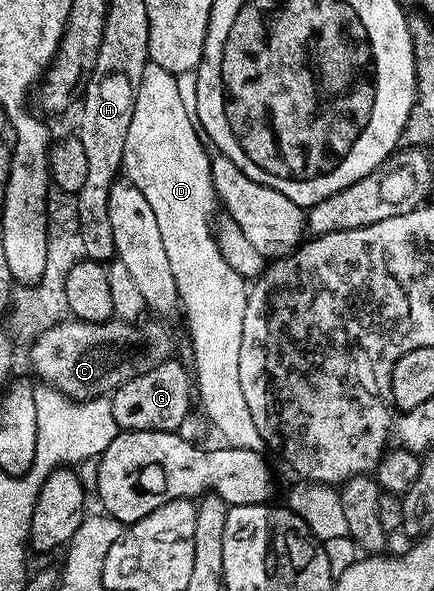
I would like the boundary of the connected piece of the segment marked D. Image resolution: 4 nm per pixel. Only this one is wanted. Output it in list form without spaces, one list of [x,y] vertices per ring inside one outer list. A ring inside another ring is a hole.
[[[146,62],[143,69],[143,81],[139,85],[139,93],[135,101],[135,113],[131,117],[131,129],[127,129],[126,144],[124,146],[124,161],[122,163],[122,172],[124,178],[138,190],[138,196],[149,202],[152,210],[157,218],[161,235],[163,235],[163,243],[169,261],[171,262],[171,270],[175,276],[176,285],[178,287],[178,295],[180,297],[180,310],[185,310],[185,323],[189,326],[189,339],[193,342],[193,365],[191,364],[192,374],[195,376],[195,389],[201,393],[201,405],[205,409],[205,415],[213,422],[213,427],[222,435],[224,442],[231,447],[239,449],[264,452],[266,450],[263,437],[259,437],[259,429],[255,429],[255,421],[251,421],[251,409],[247,409],[247,401],[243,398],[243,389],[239,389],[239,345],[243,345],[243,313],[247,313],[247,301],[249,300],[249,285],[242,276],[227,265],[227,261],[222,257],[221,250],[217,247],[216,238],[214,237],[210,219],[211,213],[217,208],[217,198],[211,177],[211,155],[208,154],[206,144],[201,141],[195,131],[195,120],[188,116],[185,106],[182,104],[182,98],[179,97],[179,88],[176,84],[177,76],[173,75],[167,69],[163,69],[163,65],[155,65],[153,62]]]

